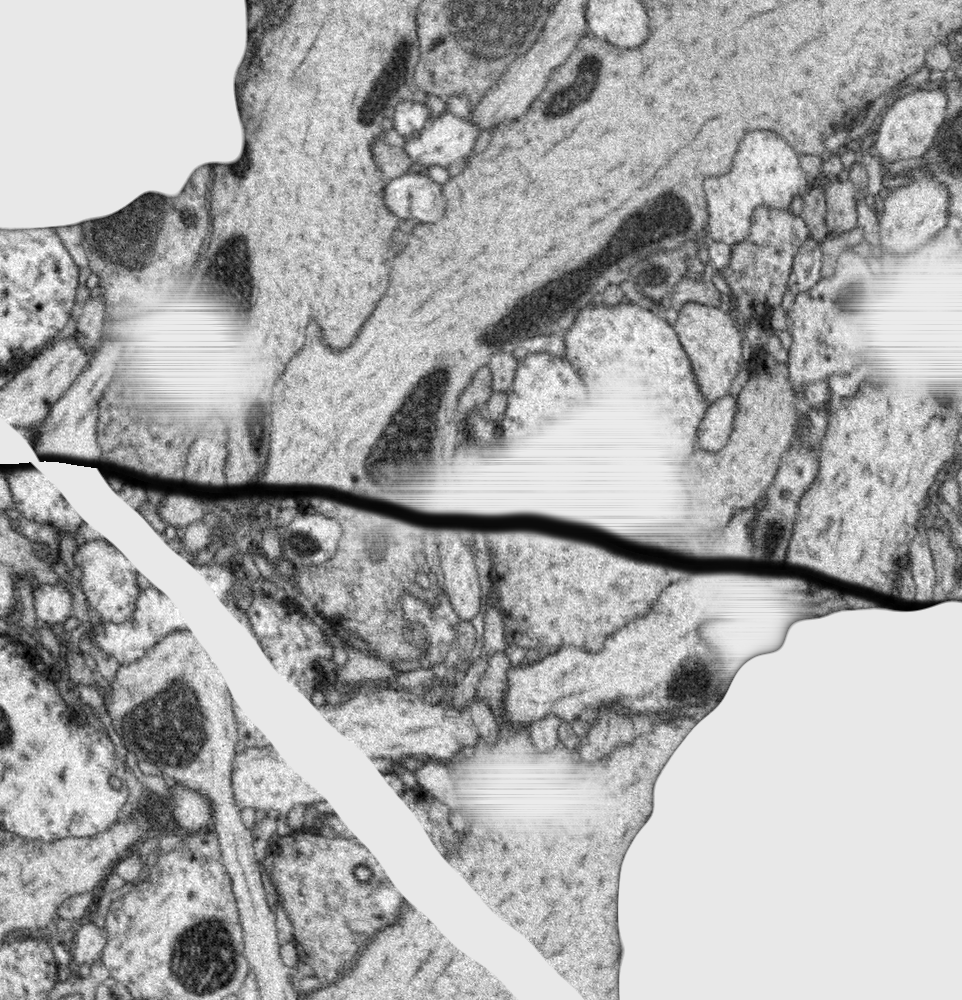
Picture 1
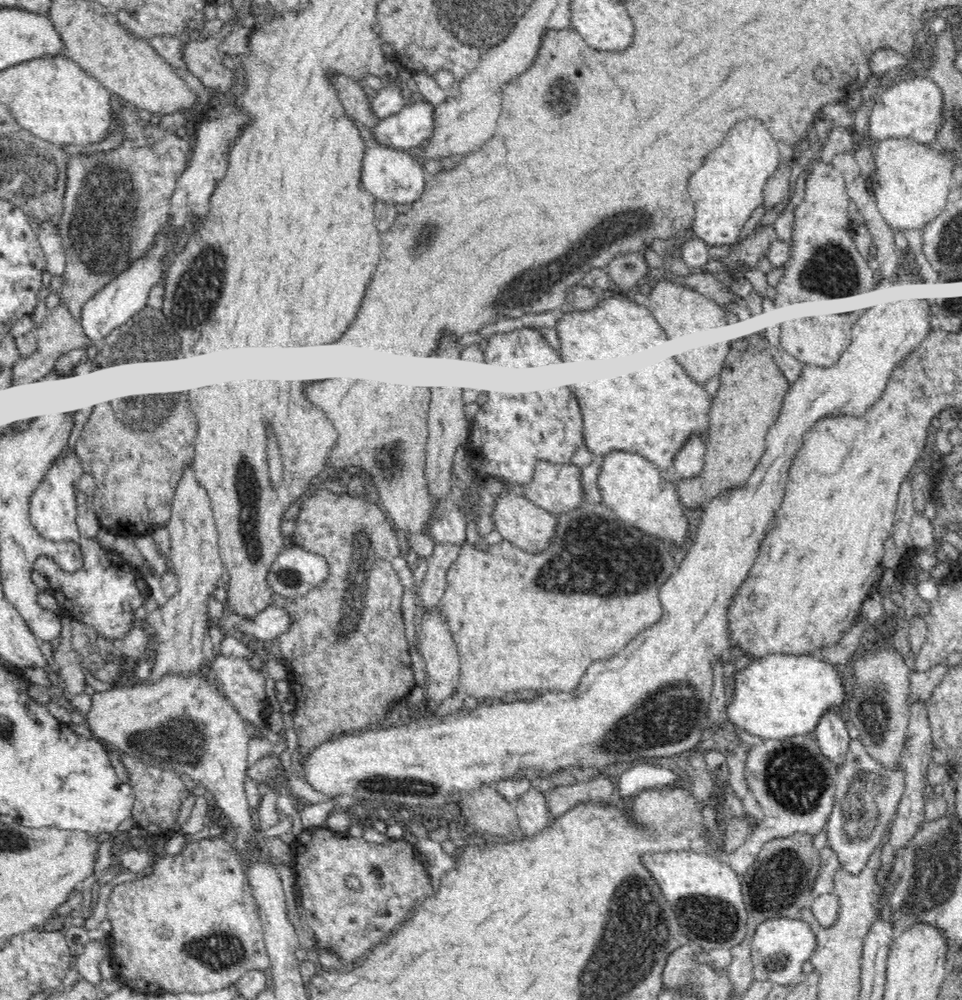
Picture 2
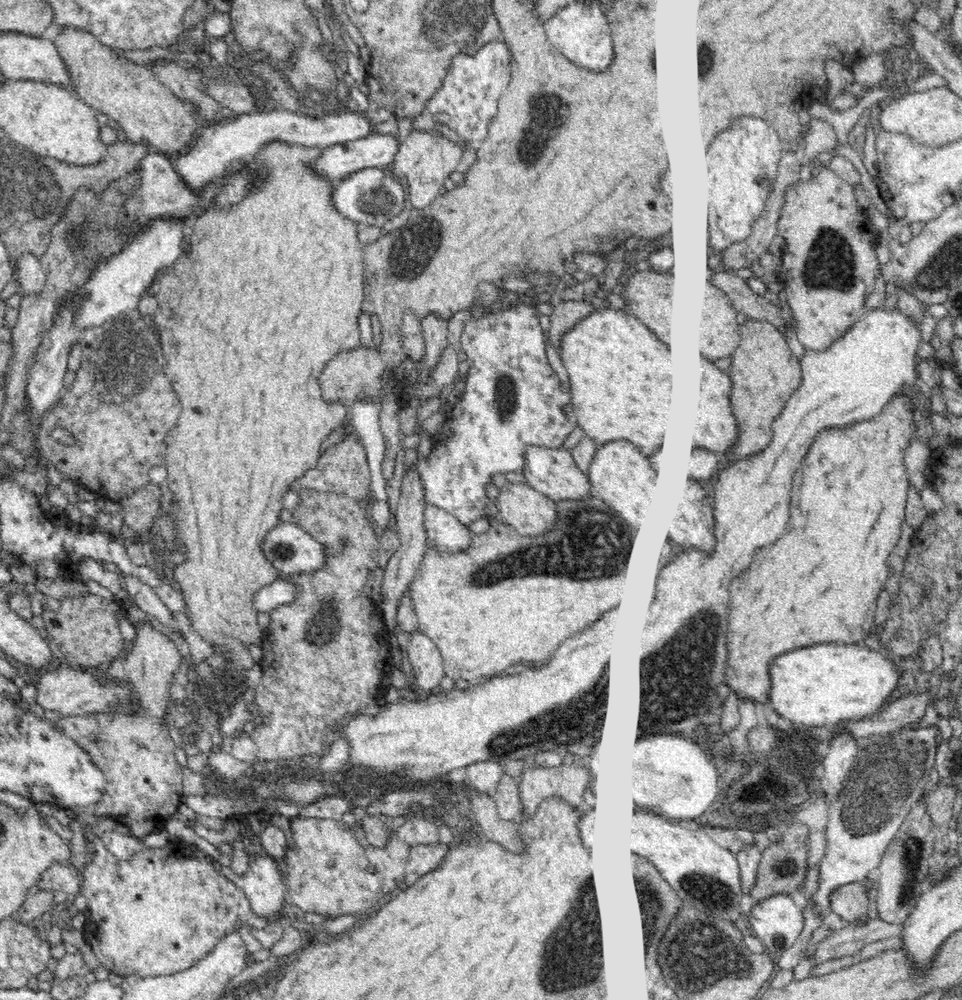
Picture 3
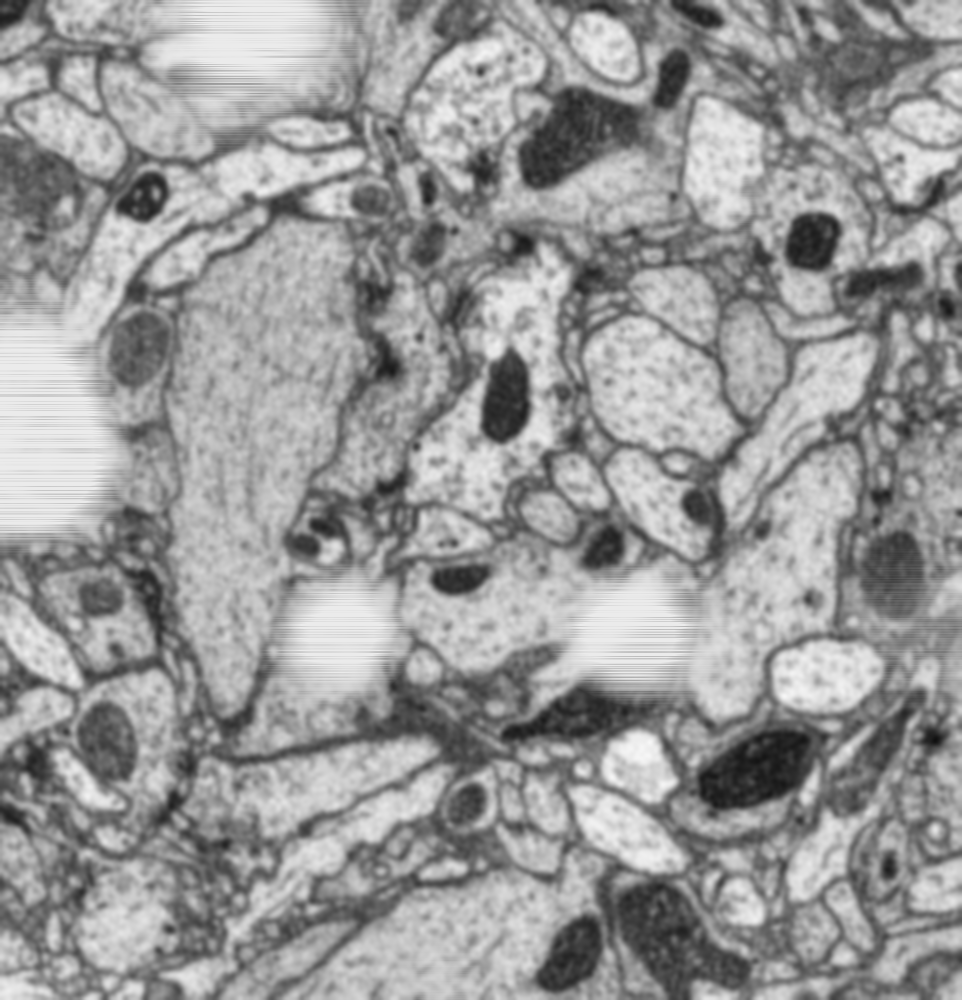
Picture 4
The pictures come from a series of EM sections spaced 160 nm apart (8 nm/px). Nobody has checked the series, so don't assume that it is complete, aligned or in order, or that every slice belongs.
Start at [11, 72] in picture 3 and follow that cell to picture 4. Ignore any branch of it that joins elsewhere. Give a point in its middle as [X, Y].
[76, 75]

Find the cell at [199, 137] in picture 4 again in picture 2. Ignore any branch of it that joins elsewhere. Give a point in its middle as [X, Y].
[126, 65]

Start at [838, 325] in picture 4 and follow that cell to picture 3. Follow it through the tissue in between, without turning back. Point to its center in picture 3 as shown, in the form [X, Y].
[755, 306]

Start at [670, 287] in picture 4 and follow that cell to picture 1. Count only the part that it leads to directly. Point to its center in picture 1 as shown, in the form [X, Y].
[714, 344]

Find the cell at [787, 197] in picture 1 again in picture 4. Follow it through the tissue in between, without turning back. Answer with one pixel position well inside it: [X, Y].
[727, 148]

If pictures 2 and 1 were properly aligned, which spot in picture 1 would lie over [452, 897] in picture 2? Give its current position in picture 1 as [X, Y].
[469, 856]

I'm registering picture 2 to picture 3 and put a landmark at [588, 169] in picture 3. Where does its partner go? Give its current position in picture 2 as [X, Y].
[607, 162]

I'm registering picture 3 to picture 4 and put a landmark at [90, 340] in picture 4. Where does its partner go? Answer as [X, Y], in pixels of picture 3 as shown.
[71, 338]

